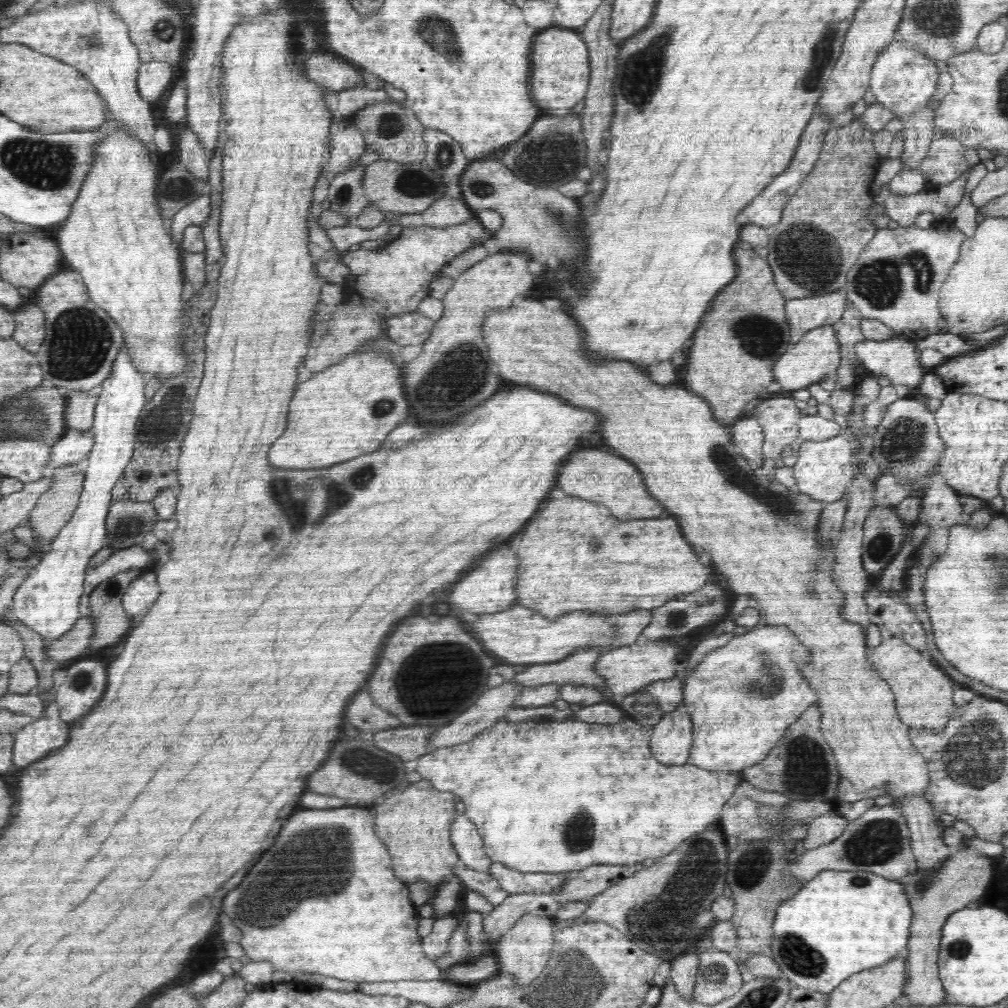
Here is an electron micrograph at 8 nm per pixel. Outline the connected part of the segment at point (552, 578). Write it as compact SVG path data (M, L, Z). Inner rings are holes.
M560 498L560 500L552 500L546 502L544 508L538 510L538 514L534 514L534 518L530 518L530 522L526 522L526 530L524 534L514 542L516 552L518 552L518 586L515 591L518 594L518 602L530 610L540 612L546 618L558 618L562 614L568 612L576 612L576 610L592 610L592 612L604 612L604 614L620 614L620 612L628 612L628 610L648 610L662 606L674 596L678 594L690 594L694 590L702 588L710 580L710 576L716 573L712 564L705 566L700 563L699 554L691 544L684 538L681 528L676 524L674 518L650 518L650 520L634 520L634 522L618 522L610 510L606 506L594 504L594 502L586 502L582 498Z

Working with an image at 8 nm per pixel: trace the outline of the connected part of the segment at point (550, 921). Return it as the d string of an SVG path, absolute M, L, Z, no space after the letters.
M524 914L520 920L514 922L514 926L506 931L500 938L494 955L498 959L498 973L511 974L517 986L528 986L532 980L536 980L542 971L546 969L547 963L553 949L556 930L555 921L552 917L538 917L533 914Z

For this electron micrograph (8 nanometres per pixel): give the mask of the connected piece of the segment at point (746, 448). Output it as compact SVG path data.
M752 414L744 415L730 426L730 431L740 456L760 472L762 462L764 462L762 454L764 435L757 419Z

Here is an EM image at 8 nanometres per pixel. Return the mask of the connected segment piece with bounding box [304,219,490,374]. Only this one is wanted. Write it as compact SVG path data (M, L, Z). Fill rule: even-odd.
M474 220L450 228L406 228L397 239L374 251L359 249L339 255L339 261L350 268L350 275L343 284L344 301L333 312L330 326L322 334L312 358L304 362L308 374L322 372L338 364L346 354L354 352L374 338L386 336L385 322L404 313L416 313L420 301L429 295L432 274L440 272L453 258L469 248L484 245L490 238L482 224Z

